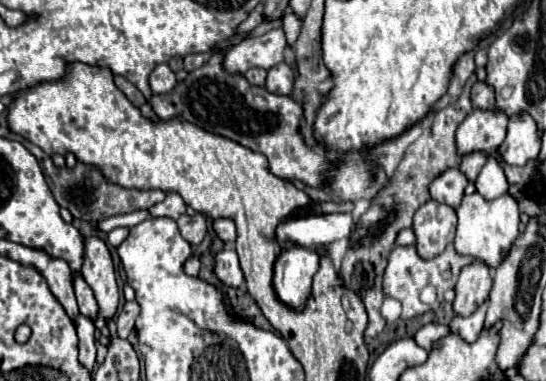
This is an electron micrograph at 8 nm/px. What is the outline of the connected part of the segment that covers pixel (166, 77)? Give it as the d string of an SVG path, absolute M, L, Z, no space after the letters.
M159 64L149 76L149 84L151 84L153 94L165 94L177 84L177 80L175 80L175 74L169 68L169 64Z

